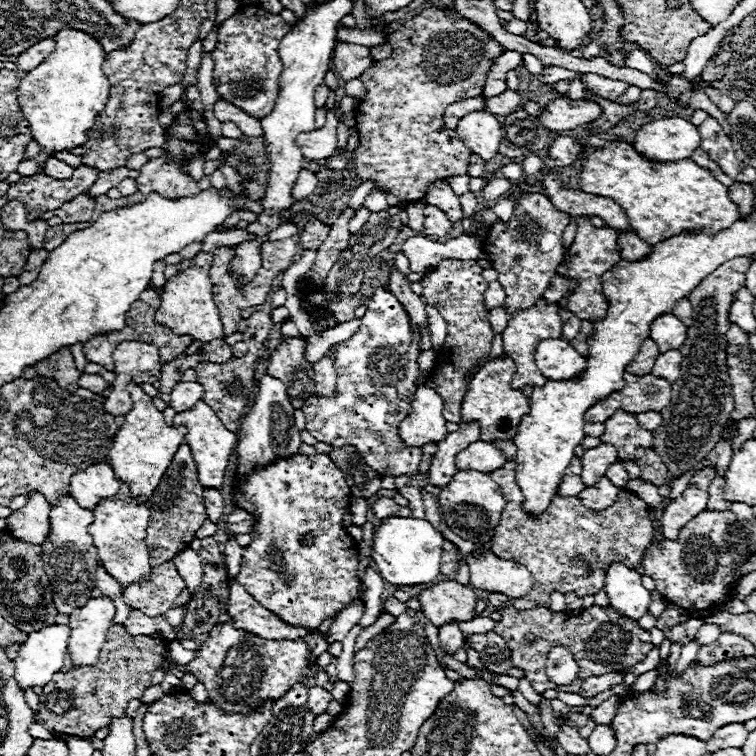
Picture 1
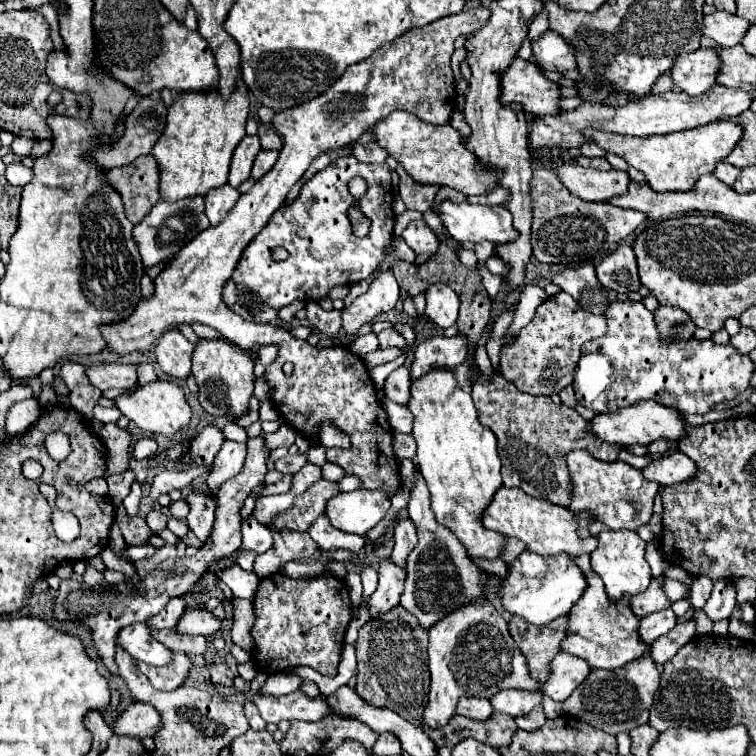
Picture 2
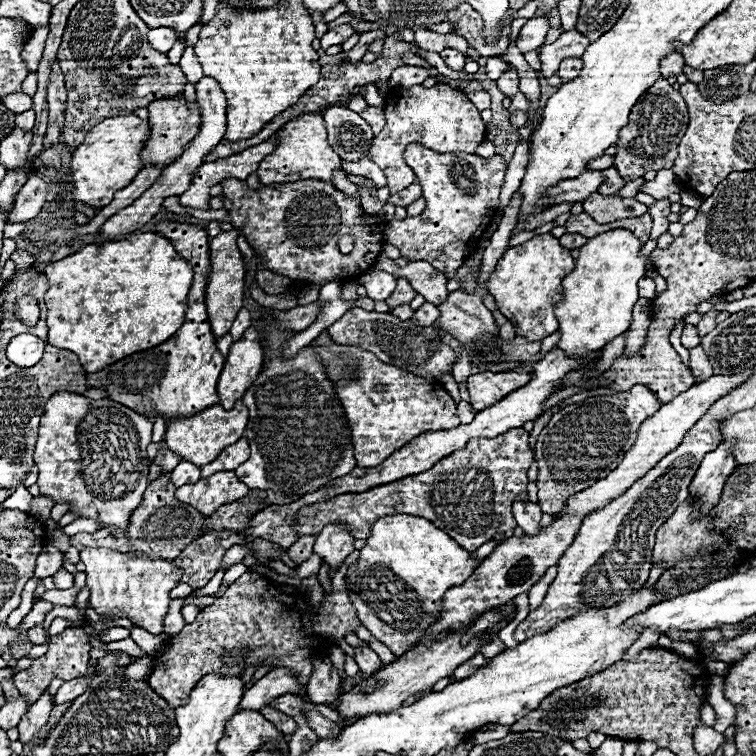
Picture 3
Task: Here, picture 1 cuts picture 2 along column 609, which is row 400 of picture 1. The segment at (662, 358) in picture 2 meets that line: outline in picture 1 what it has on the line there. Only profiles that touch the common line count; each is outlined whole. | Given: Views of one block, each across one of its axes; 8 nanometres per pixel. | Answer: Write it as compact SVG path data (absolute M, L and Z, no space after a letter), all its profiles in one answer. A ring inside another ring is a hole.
M376 290L366 304L368 312L362 316L358 332L350 340L332 346L338 376L336 394L332 398L312 396L302 408L306 430L328 446L354 446L364 462L382 478L416 476L420 474L422 450L408 448L398 434L398 426L410 414L416 378L420 376L416 362L420 354L418 334L412 332L408 314L392 292Z

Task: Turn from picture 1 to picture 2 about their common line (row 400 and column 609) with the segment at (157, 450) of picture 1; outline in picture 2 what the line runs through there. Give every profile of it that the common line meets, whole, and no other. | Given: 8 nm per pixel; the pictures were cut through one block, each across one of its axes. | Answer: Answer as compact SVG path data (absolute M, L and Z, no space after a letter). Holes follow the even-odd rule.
M718 120L712 124L704 124L700 128L684 130L684 132L672 132L664 136L622 136L612 132L602 132L594 128L586 128L584 136L590 138L594 144L604 148L606 152L612 152L628 162L628 166L634 166L646 176L646 184L656 192L666 190L692 190L692 184L700 174L712 174L716 162L720 162L726 154L732 152L732 146L740 140L740 128L732 124L730 120Z

